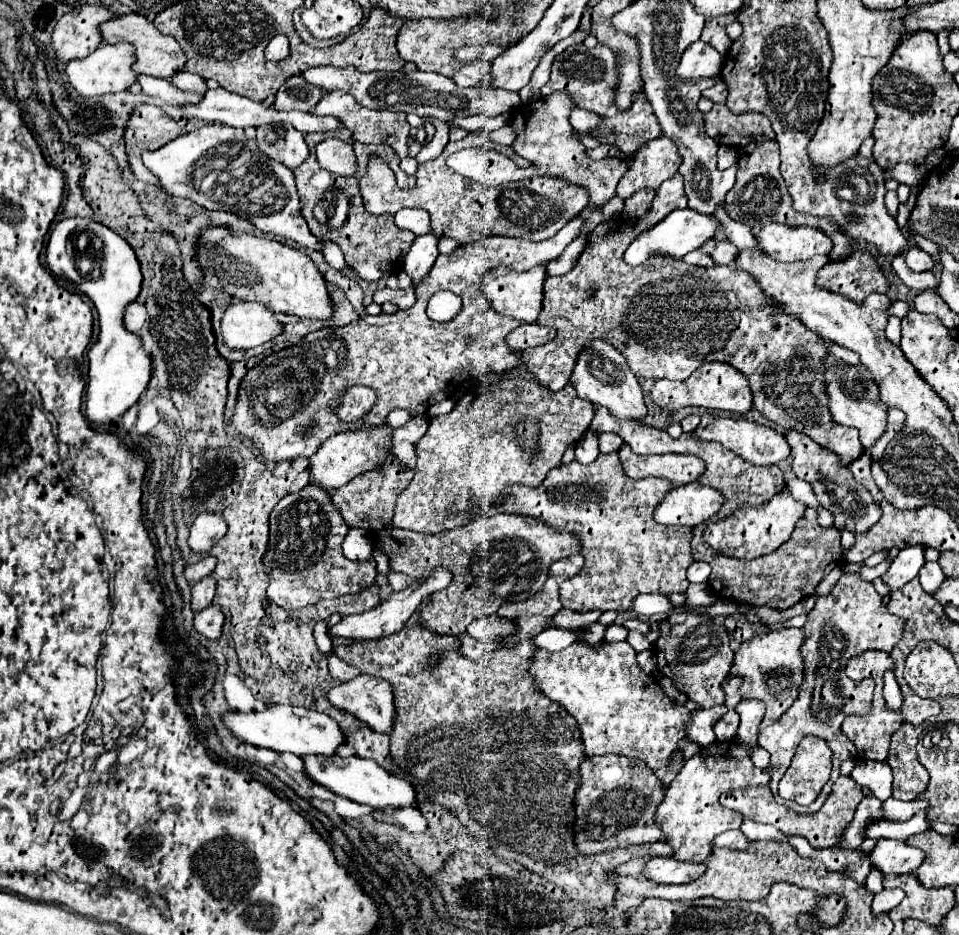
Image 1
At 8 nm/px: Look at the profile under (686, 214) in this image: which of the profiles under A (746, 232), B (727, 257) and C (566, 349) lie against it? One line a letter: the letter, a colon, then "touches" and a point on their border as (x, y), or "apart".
A: touches (719, 220)
B: touches (706, 242)
C: touches (656, 254)

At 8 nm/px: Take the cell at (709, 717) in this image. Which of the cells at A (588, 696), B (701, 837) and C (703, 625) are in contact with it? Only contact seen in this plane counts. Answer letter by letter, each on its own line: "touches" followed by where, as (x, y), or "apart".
A: touches (688, 724)
B: touches (708, 744)
C: touches (712, 706)

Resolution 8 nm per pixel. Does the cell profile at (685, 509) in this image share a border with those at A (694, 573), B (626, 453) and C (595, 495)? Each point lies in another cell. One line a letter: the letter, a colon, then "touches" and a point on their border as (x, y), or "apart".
A: apart
B: touches (687, 483)
C: touches (663, 523)

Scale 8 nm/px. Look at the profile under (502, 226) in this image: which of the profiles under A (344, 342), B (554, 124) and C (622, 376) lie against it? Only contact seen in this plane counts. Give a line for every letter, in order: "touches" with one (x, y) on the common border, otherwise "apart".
A: touches (521, 237)
B: touches (570, 181)
C: apart

